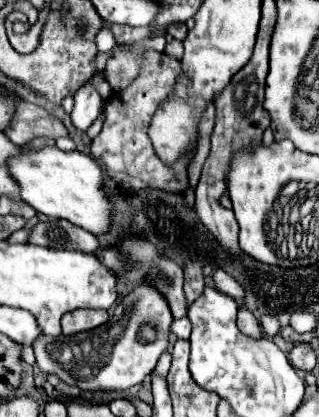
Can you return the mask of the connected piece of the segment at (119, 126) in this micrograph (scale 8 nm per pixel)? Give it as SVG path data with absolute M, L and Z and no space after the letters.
M146 51L142 59L140 75L132 85L120 93L114 93L106 103L106 121L102 131L92 139L92 157L106 167L108 175L122 187L122 191L140 191L142 187L158 187L164 191L182 193L188 189L188 159L180 159L176 165L164 165L148 139L148 125L158 105L170 95L174 81L182 67L180 61L170 59L166 53Z

